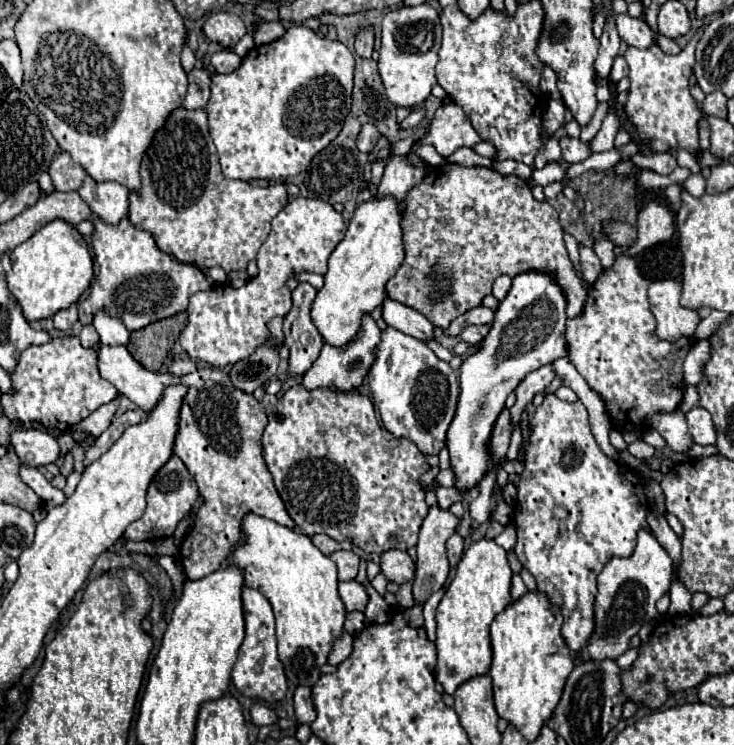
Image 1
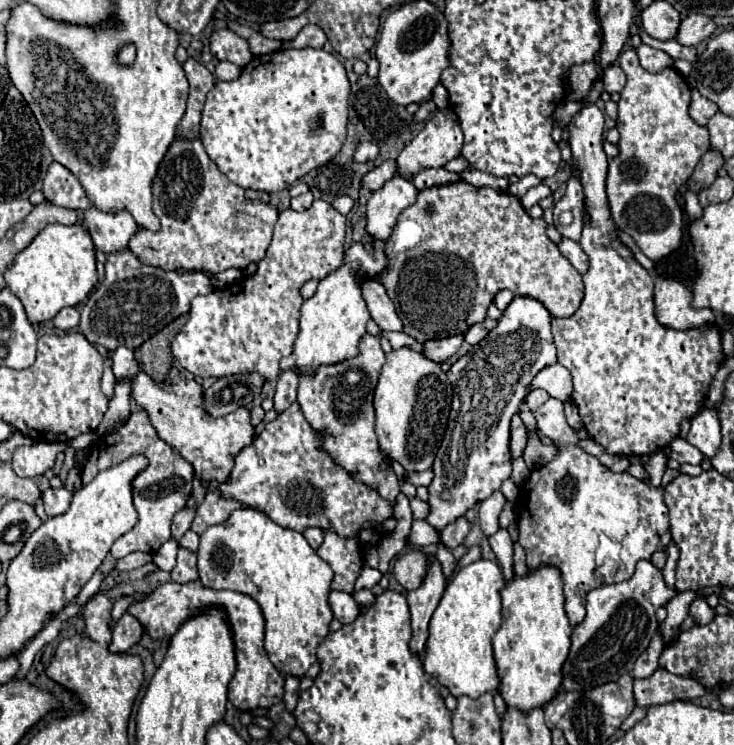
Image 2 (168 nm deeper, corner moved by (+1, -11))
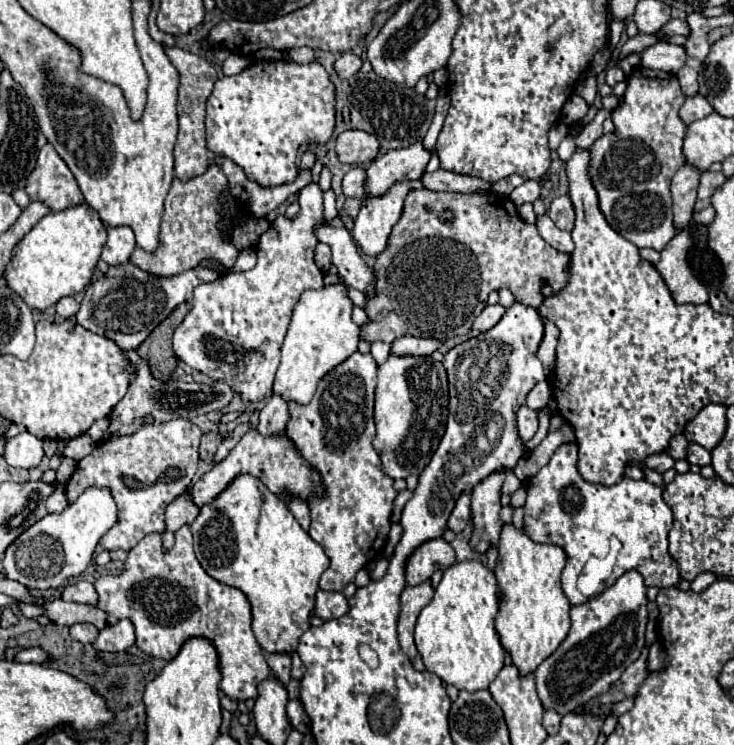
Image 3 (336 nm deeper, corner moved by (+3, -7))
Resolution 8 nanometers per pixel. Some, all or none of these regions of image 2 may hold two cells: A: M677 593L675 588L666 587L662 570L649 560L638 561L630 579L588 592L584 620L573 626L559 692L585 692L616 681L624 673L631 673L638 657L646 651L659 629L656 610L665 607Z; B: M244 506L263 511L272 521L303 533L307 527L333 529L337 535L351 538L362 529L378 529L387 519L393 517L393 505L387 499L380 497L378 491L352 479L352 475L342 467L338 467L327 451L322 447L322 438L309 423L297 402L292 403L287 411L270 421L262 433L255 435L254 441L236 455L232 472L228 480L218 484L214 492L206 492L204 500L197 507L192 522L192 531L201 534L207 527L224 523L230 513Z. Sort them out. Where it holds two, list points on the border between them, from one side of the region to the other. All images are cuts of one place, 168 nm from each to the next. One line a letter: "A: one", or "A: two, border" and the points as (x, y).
A: one
B: two, border (217, 487), (219, 493), (224, 498), (235, 499), (245, 505)

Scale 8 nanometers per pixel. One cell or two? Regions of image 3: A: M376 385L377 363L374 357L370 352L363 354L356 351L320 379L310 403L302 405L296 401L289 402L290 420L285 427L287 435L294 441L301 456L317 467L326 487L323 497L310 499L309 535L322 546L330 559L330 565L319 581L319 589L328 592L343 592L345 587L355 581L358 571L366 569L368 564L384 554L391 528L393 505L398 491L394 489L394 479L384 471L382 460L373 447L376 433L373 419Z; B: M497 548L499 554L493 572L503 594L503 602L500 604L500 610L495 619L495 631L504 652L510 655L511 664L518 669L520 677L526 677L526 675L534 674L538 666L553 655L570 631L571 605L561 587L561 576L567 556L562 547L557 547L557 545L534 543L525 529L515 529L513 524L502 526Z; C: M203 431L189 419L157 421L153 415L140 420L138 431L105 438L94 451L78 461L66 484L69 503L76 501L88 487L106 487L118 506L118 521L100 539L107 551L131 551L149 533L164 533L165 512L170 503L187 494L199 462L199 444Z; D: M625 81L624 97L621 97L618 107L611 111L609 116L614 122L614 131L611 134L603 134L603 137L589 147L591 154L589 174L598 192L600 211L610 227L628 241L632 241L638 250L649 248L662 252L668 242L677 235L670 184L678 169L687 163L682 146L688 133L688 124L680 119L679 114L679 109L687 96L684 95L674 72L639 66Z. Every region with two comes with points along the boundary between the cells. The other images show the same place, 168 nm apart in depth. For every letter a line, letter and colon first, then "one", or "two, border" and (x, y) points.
A: one
B: one
C: one
D: one

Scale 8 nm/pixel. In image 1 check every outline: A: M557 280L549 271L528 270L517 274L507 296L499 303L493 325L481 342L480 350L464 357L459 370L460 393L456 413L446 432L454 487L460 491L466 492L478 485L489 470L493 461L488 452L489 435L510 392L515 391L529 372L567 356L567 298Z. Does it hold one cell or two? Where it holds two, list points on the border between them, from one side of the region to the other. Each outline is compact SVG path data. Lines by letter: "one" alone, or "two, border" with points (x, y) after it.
A: one

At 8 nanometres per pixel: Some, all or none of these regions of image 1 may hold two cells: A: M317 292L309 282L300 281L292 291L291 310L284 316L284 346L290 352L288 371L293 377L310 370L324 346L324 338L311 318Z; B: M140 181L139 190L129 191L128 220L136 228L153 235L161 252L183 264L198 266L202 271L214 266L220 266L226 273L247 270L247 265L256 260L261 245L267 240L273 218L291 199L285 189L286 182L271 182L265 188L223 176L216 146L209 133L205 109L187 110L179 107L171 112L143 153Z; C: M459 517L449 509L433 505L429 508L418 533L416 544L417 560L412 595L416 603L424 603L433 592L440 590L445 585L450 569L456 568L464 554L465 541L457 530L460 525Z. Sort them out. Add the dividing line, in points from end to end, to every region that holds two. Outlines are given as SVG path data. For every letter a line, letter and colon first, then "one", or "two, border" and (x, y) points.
A: one
B: one
C: two, border (456, 533), (445, 544), (447, 561), (450, 568)

